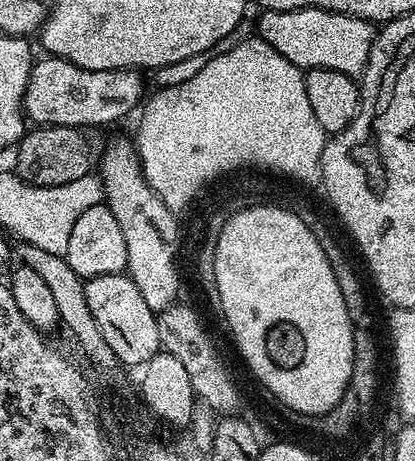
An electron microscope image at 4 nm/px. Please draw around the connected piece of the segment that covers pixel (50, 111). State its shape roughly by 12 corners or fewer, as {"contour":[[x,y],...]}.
{"contour":[[43,56],[23,112],[40,126],[107,126],[144,101],[138,70]]}

